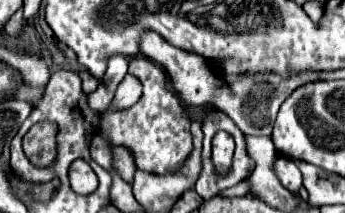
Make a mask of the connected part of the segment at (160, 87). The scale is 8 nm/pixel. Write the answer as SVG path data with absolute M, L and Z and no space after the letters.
M134 57L130 61L130 75L138 77L144 85L144 95L136 105L126 111L102 115L100 131L104 131L112 145L124 145L132 151L136 167L148 173L176 173L184 167L184 161L192 153L190 117L184 111L184 103L172 89L172 83L162 67L148 61L146 57Z

